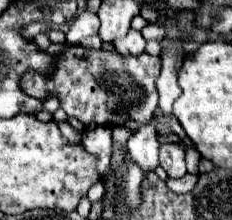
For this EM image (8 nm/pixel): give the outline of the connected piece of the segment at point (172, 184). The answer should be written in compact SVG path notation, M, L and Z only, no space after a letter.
M185 174L185 176L179 178L179 180L167 180L167 186L169 186L173 192L185 194L185 192L193 190L193 186L197 184L197 178L199 178L199 174Z

